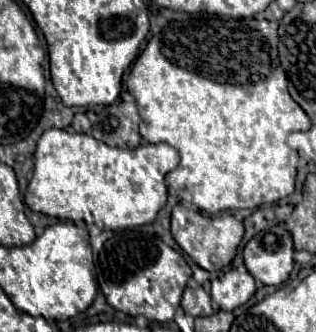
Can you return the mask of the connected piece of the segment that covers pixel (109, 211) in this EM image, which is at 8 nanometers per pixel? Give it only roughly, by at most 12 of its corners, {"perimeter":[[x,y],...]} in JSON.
{"perimeter":[[44,131],[26,205],[101,230],[152,223],[180,163]]}

